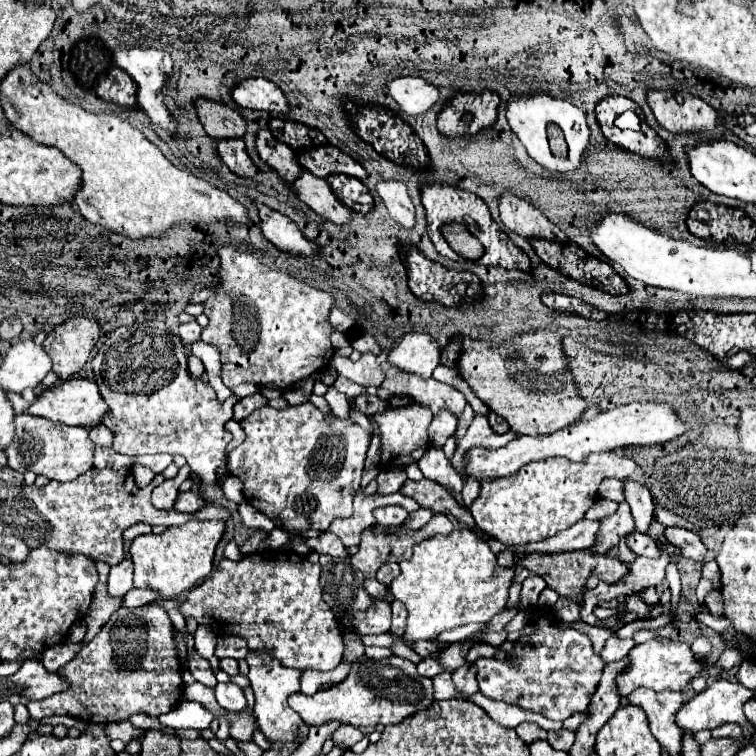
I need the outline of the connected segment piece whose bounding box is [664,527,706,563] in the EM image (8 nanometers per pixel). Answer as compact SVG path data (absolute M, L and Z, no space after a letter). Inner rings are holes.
M668 527L664 531L664 535L668 537L670 543L678 545L684 553L684 557L690 557L698 563L704 561L706 557L706 547L704 543L700 541L700 537L694 533L694 531L688 531L688 529L682 529L682 527Z

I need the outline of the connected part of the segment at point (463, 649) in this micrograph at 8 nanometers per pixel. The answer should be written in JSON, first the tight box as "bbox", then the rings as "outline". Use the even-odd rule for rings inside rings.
{"bbox":[438,639,478,671],"outline":[[[466,639],[466,641],[456,641],[456,643],[450,643],[440,655],[438,655],[438,663],[442,665],[442,669],[444,671],[456,671],[458,667],[462,667],[466,661],[466,653],[468,653],[468,649],[474,645],[474,643],[478,643],[478,641],[474,641],[474,639]]]}

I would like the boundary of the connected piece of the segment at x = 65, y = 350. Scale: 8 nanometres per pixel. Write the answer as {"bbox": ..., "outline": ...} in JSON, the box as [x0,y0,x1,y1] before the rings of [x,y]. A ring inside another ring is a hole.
{"bbox":[44,317,100,381],"outline":[[[72,317],[44,339],[44,349],[54,363],[52,371],[58,375],[58,379],[66,381],[86,365],[98,337],[100,327],[96,321]]]}

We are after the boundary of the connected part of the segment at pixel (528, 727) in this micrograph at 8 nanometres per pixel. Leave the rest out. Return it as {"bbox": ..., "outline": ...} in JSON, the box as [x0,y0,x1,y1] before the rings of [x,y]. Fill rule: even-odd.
{"bbox":[516,723,546,745],"outline":[[[520,723],[516,727],[516,733],[518,733],[518,737],[522,737],[522,741],[526,745],[530,745],[536,739],[546,739],[546,731],[540,729],[536,723]]]}

